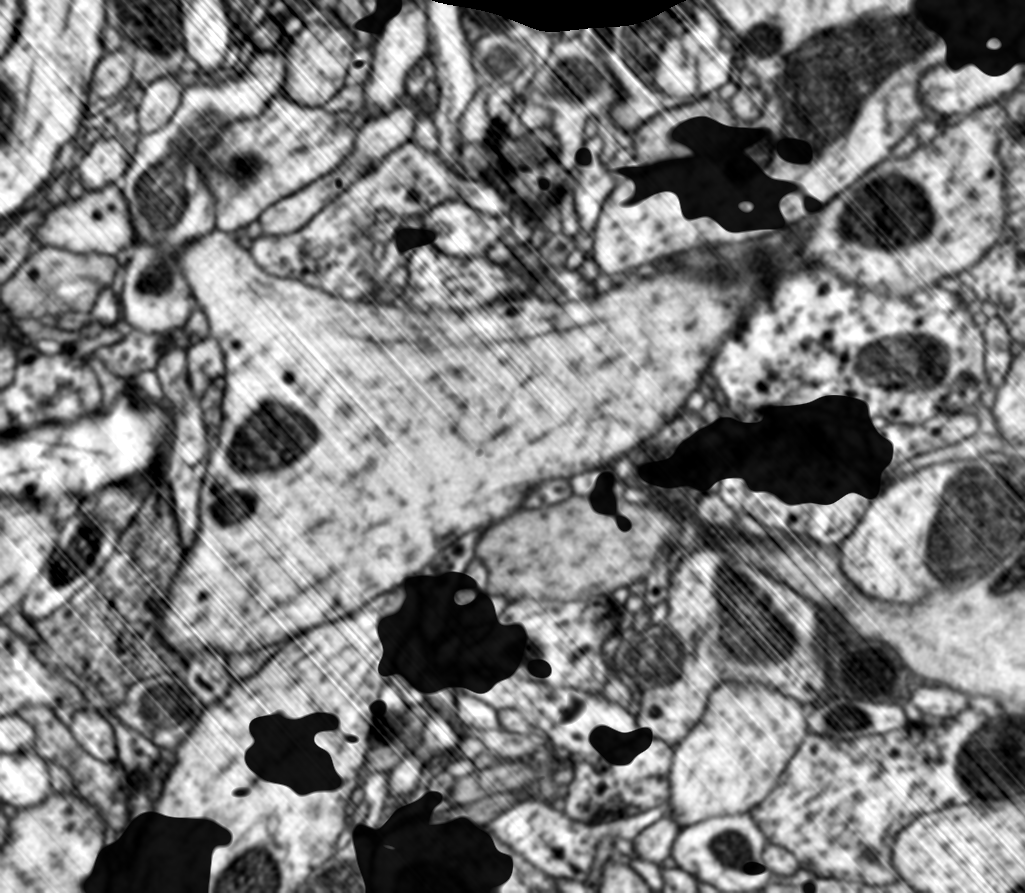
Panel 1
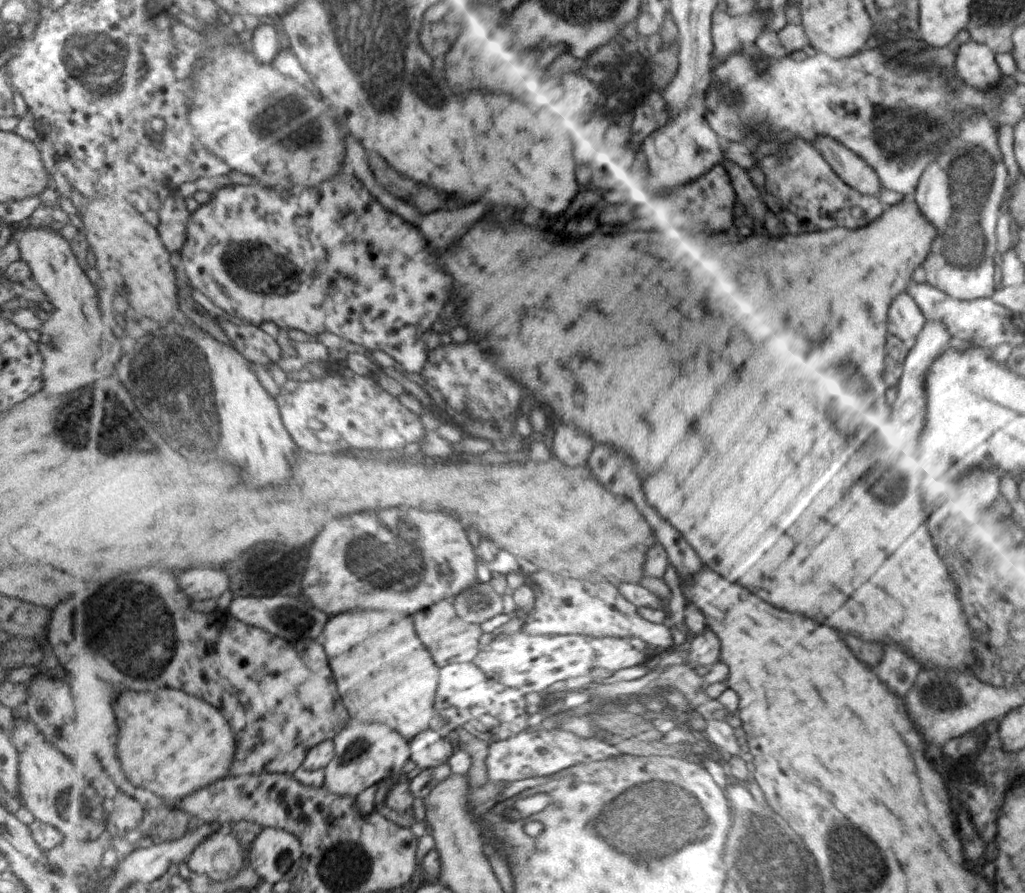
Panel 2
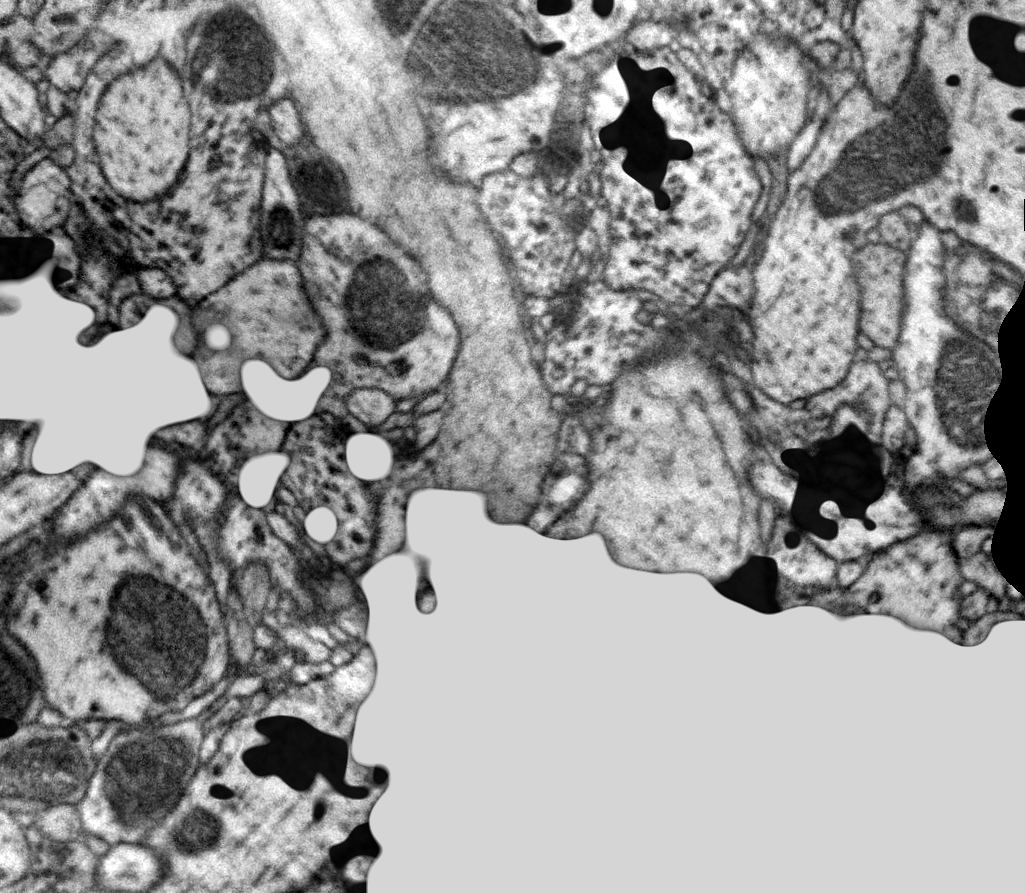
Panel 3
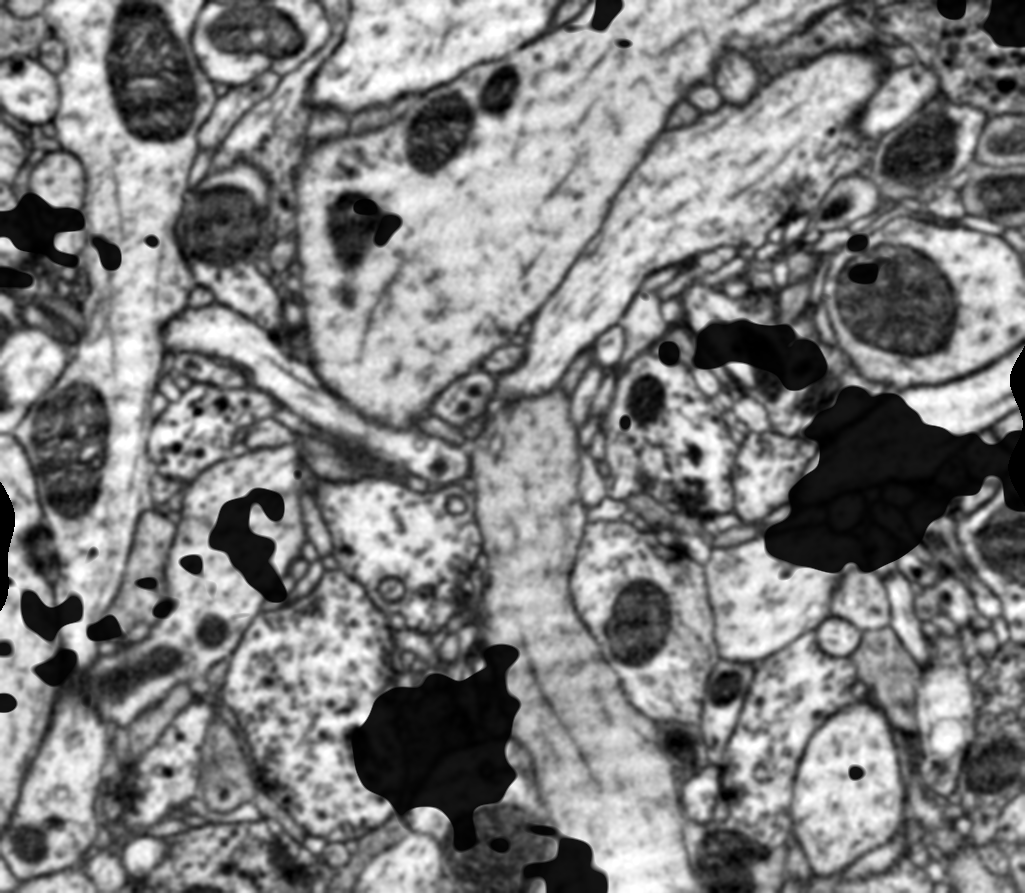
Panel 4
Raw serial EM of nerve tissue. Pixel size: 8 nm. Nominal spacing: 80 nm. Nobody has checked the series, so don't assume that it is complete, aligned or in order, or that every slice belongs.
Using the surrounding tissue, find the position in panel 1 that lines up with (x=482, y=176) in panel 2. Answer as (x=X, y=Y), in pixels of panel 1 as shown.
(x=683, y=243)

